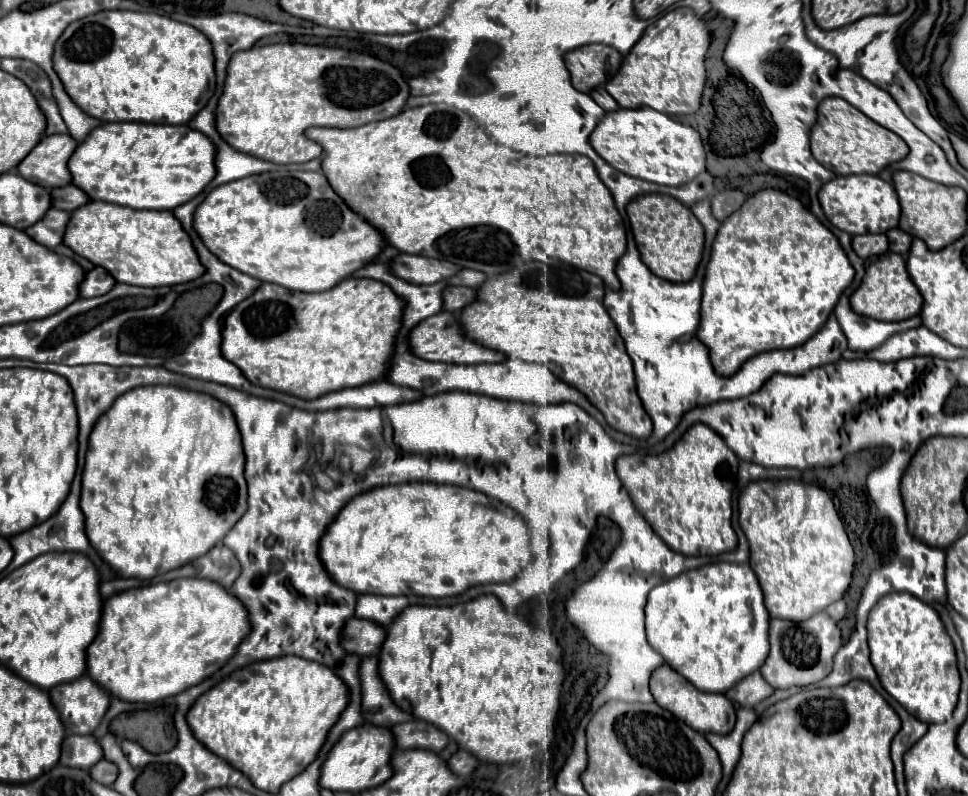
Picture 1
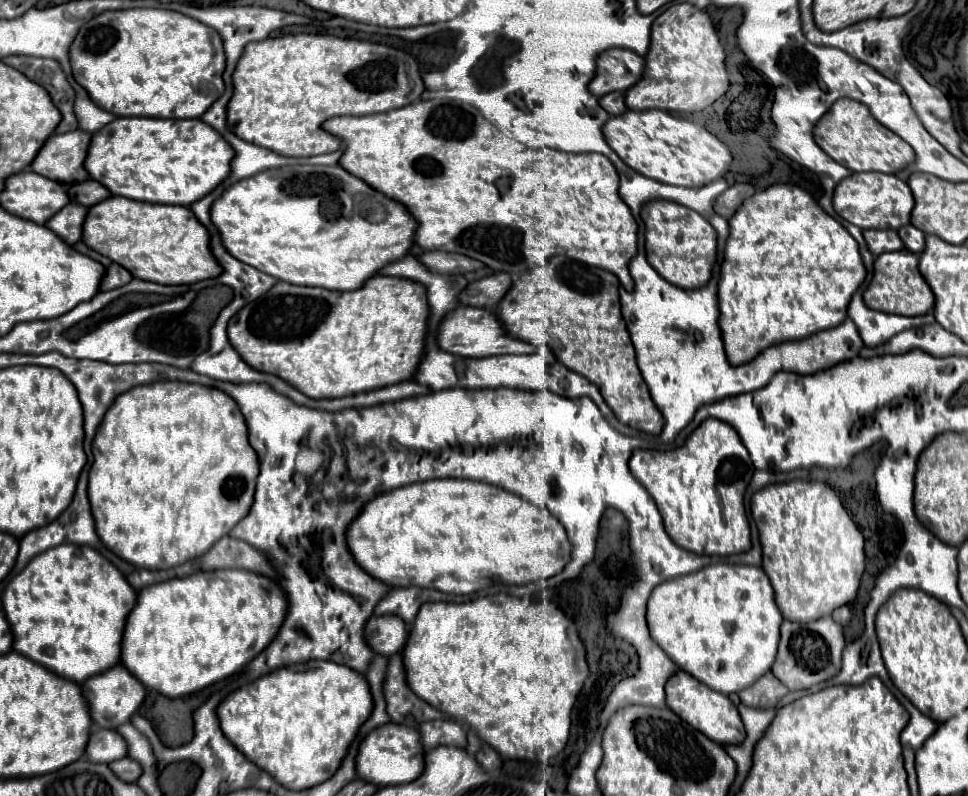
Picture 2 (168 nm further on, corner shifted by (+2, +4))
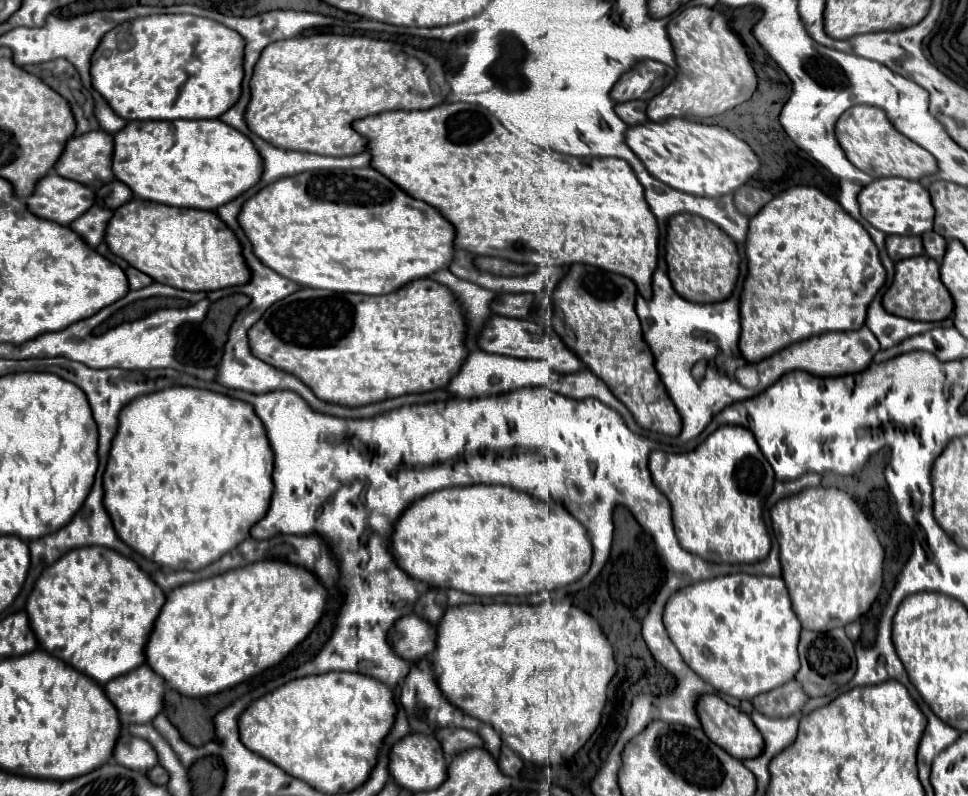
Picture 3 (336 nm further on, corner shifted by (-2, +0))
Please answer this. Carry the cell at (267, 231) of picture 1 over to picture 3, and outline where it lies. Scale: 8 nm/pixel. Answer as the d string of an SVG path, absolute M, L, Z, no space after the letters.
M354 168L354 170L332 170L332 174L328 170L324 172L304 172L304 174L296 174L294 178L280 178L268 186L264 186L262 190L258 190L254 196L250 196L238 214L238 224L244 230L246 238L250 240L254 254L260 258L260 262L268 268L272 268L274 272L278 272L280 276L294 280L300 286L308 286L308 288L322 288L322 290L332 290L332 292L356 292L356 294L388 294L392 290L398 290L400 286L404 286L406 282L412 282L416 278L424 278L430 276L434 270L446 268L448 262L452 260L452 252L454 252L454 228L448 220L444 220L432 206L410 198L406 192L398 190L396 184L392 184L388 178L384 178L382 174L378 174L372 168Z

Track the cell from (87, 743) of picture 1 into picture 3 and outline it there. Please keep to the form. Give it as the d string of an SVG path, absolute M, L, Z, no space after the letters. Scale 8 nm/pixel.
M132 734L118 736L112 758L120 766L128 766L130 770L140 770L140 772L146 772L158 764L154 748L146 740L136 738Z

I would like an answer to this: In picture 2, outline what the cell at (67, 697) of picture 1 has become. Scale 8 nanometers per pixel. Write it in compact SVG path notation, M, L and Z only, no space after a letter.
M114 666L106 670L104 674L98 674L94 678L88 678L82 684L82 692L90 702L90 712L94 718L94 724L100 728L118 728L124 722L130 722L132 714L140 708L146 696L146 688L124 668L124 666Z

